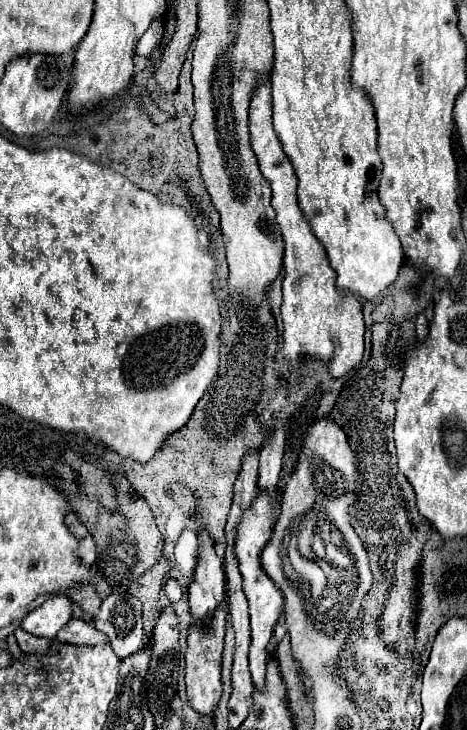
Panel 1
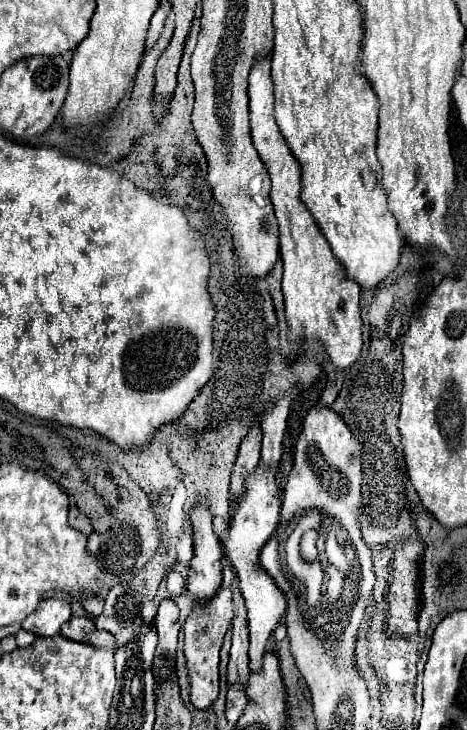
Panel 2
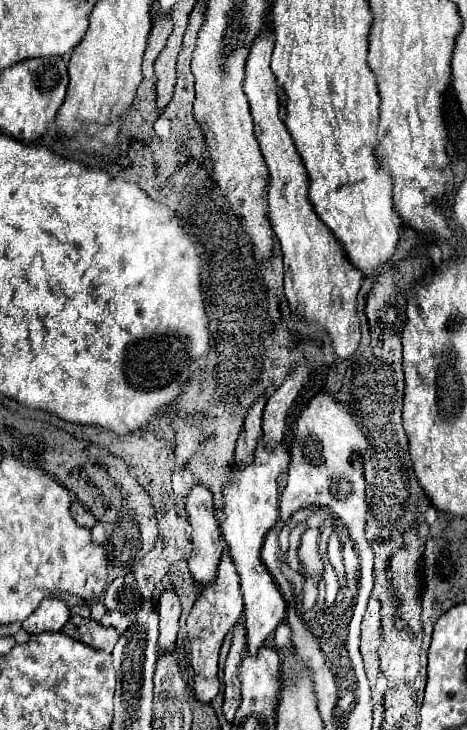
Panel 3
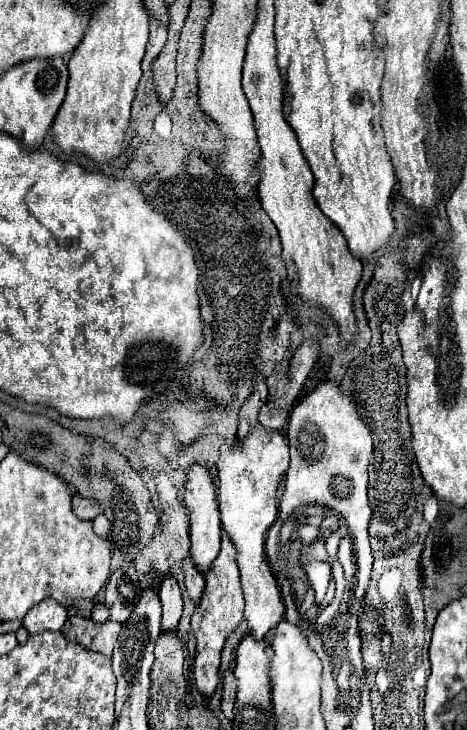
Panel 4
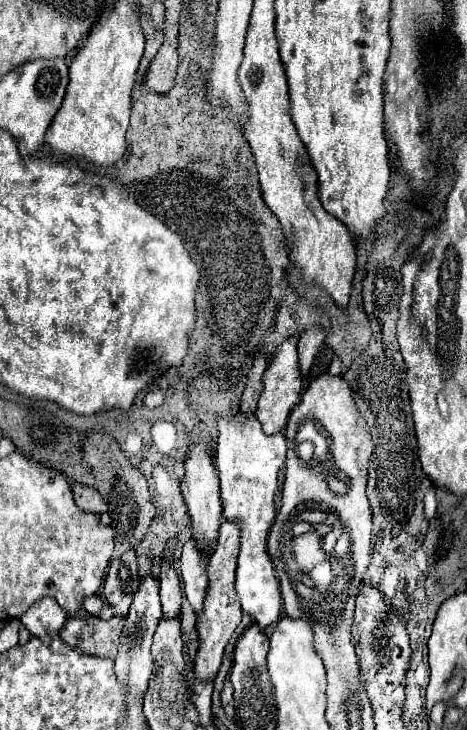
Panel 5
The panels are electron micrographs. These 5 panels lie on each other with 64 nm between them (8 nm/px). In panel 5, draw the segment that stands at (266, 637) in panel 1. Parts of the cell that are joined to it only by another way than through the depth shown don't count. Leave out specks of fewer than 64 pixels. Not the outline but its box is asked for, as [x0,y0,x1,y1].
[216,414,288,632]

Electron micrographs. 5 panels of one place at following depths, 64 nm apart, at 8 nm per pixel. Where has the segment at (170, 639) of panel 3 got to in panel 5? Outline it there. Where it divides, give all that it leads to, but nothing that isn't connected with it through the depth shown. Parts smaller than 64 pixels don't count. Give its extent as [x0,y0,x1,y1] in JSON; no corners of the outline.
[160,564,182,618]

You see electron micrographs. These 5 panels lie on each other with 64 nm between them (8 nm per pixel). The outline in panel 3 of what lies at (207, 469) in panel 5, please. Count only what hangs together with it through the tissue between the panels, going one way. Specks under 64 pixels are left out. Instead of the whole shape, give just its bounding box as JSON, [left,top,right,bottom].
[186,486,224,588]

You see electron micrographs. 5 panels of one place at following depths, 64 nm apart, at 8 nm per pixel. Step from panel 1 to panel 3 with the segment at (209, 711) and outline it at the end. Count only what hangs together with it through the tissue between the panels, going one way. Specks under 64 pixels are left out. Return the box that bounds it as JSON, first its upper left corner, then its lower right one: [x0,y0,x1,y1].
[186,550,244,704]

